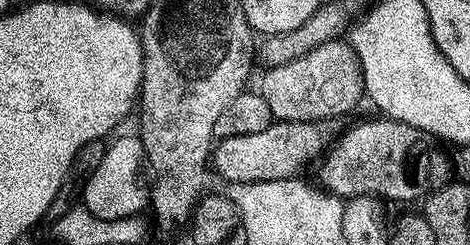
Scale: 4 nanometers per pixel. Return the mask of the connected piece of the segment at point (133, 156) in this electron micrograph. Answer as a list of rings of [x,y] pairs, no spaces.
[[[123,136],[115,141],[112,139],[110,144],[104,149],[104,154],[101,162],[90,174],[85,188],[83,190],[83,198],[81,198],[82,205],[86,207],[89,212],[93,212],[99,219],[121,219],[130,218],[142,213],[142,208],[148,205],[149,190],[146,183],[143,184],[143,174],[141,168],[144,169],[145,159],[143,156],[142,141],[136,136]]]

